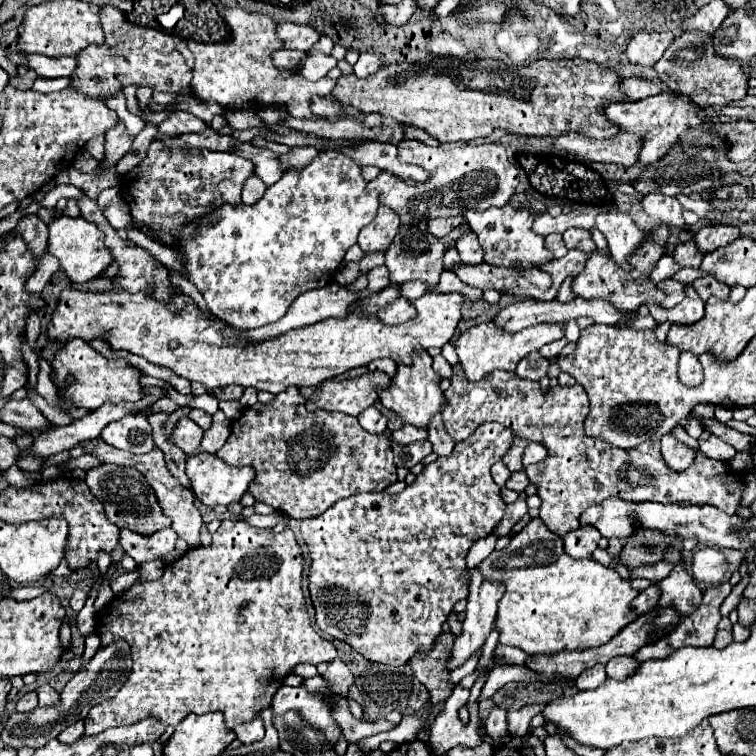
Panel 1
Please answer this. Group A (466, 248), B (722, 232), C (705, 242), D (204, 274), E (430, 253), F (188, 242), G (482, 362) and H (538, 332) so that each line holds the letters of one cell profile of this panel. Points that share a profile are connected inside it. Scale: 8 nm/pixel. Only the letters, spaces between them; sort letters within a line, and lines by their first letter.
A
B C
D F
E
G H

